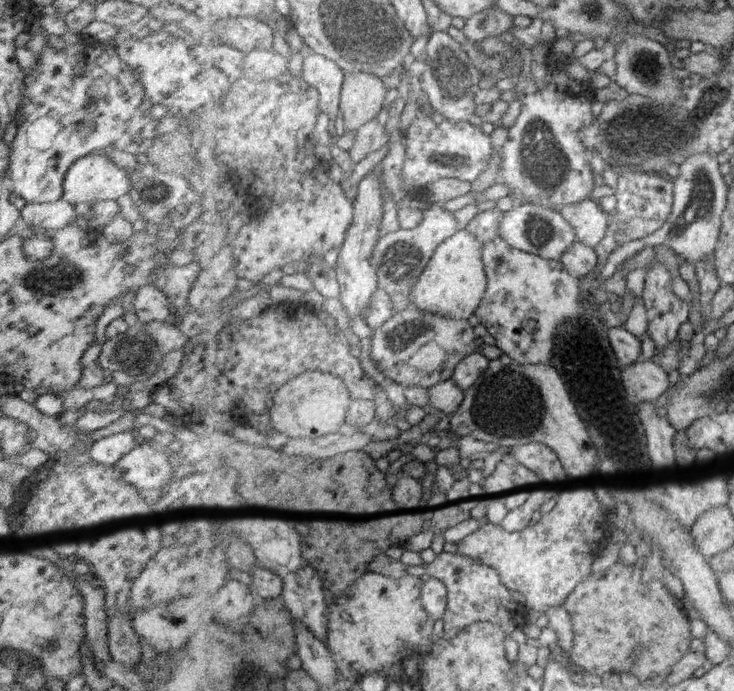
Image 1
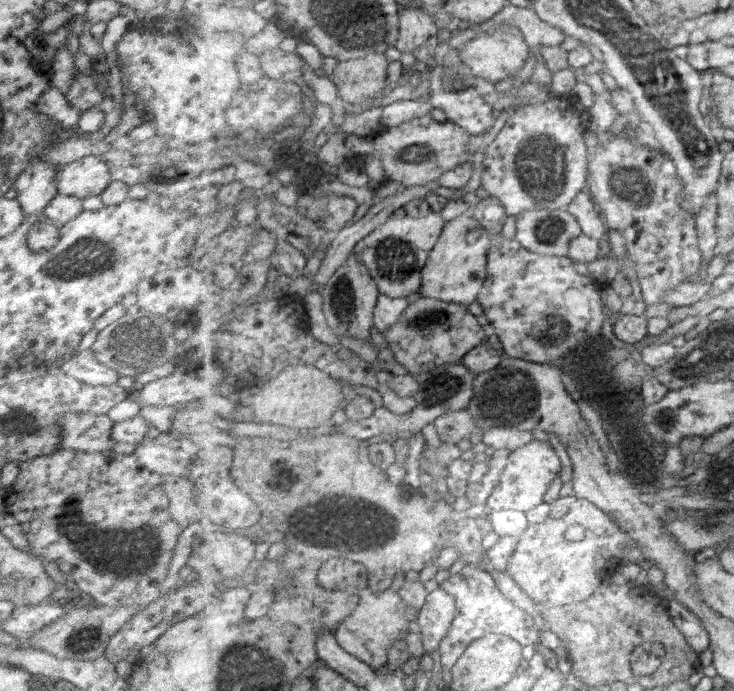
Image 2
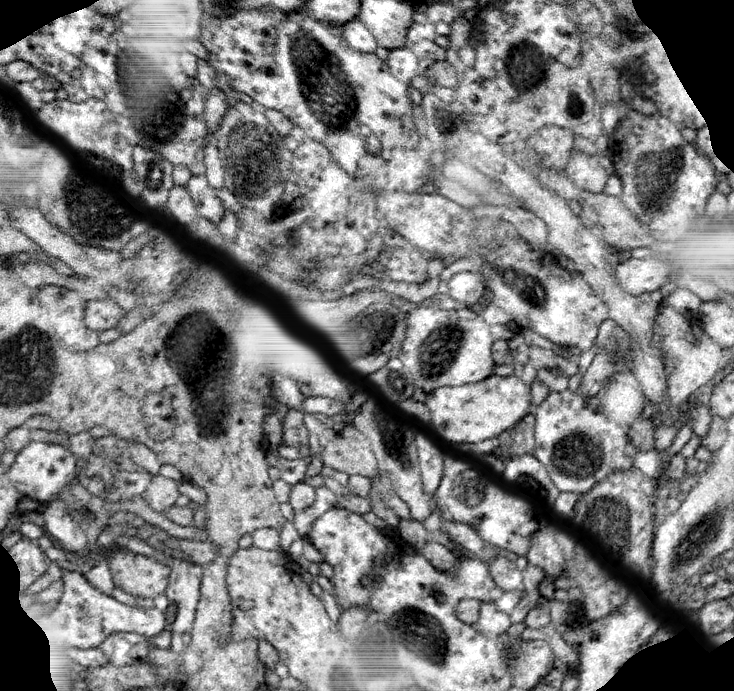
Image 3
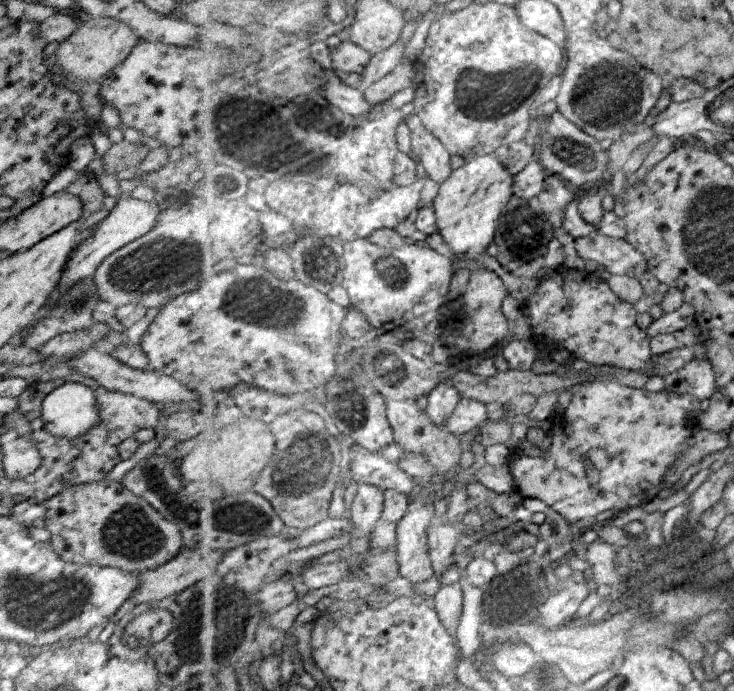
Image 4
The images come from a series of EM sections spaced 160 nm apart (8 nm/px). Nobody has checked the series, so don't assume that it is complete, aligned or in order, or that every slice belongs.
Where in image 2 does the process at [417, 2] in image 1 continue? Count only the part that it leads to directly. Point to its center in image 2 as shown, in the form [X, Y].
[417, 26]

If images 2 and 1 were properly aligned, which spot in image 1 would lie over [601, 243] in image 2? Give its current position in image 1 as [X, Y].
[603, 255]

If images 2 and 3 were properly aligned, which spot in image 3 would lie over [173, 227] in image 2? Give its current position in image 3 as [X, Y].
[382, 133]

